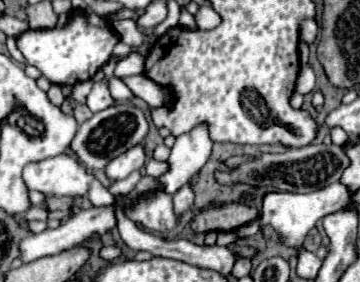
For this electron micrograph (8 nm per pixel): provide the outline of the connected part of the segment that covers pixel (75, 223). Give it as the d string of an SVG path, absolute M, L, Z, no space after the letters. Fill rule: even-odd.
M104 205L104 207L90 207L90 209L78 209L74 217L70 217L64 225L56 227L56 229L46 229L38 235L30 235L26 237L22 243L20 243L20 259L24 263L30 263L30 261L36 261L40 257L46 257L46 255L56 255L56 253L62 253L62 251L68 251L76 245L82 245L84 241L88 241L90 237L94 235L106 235L110 229L116 227L118 219L114 217L116 215L116 209L114 205Z

